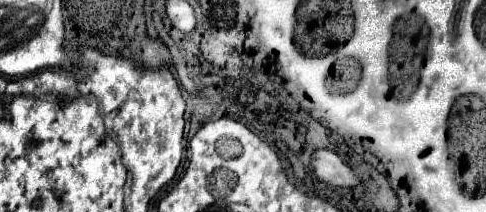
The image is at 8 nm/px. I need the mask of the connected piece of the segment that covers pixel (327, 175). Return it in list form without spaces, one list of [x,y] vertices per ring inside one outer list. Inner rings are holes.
[[[329,149],[315,151],[313,167],[315,167],[315,175],[321,181],[327,181],[331,185],[337,185],[337,187],[355,187],[355,185],[361,183],[361,179],[355,173],[355,169],[349,167],[347,163],[343,163],[343,159],[337,153],[329,151]]]

